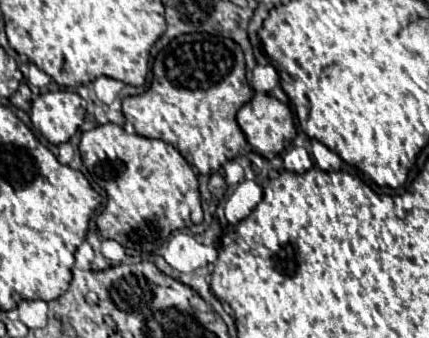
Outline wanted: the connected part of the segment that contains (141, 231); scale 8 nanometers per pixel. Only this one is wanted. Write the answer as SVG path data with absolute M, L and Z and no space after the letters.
M108 122L82 134L80 154L92 180L108 194L106 210L96 220L104 238L112 238L132 250L154 252L170 232L186 226L182 218L184 206L192 208L192 224L202 222L196 172L172 144L138 134L126 134L122 126Z

